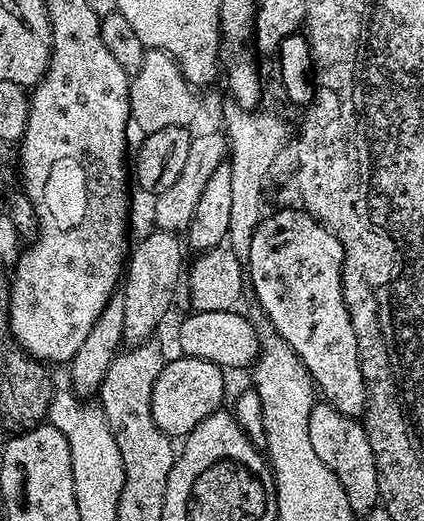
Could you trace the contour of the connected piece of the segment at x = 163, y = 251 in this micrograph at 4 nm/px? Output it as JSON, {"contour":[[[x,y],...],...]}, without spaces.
{"contour":[[[153,229],[150,235],[143,236],[134,247],[132,244],[127,255],[127,270],[123,275],[123,290],[120,292],[123,297],[122,333],[130,344],[146,342],[152,336],[149,334],[164,321],[177,295],[177,282],[182,282],[183,268],[187,263],[181,252],[181,243],[183,247],[180,234]]]}

